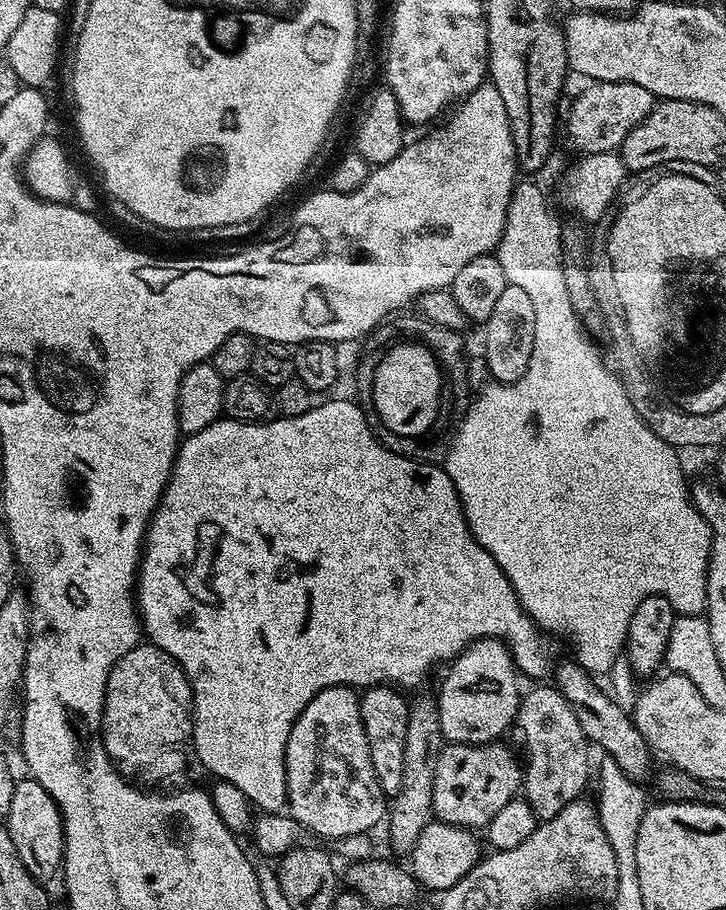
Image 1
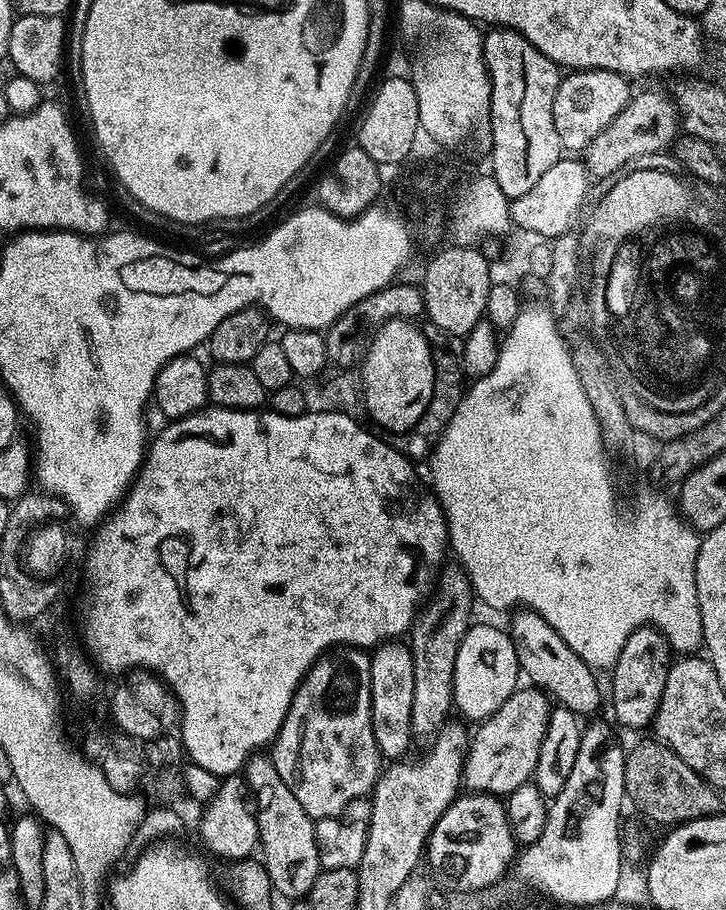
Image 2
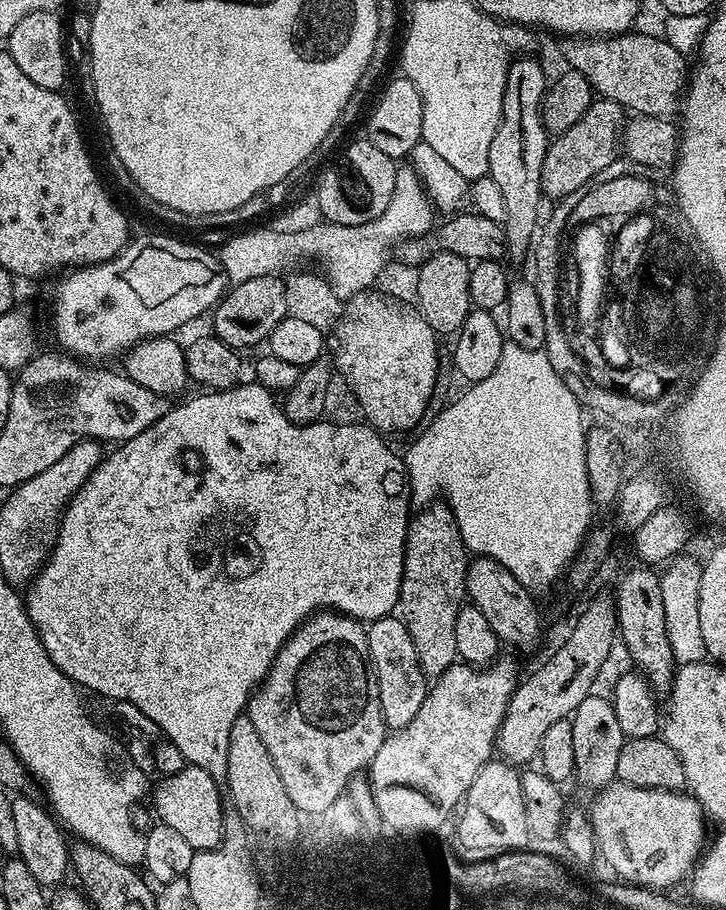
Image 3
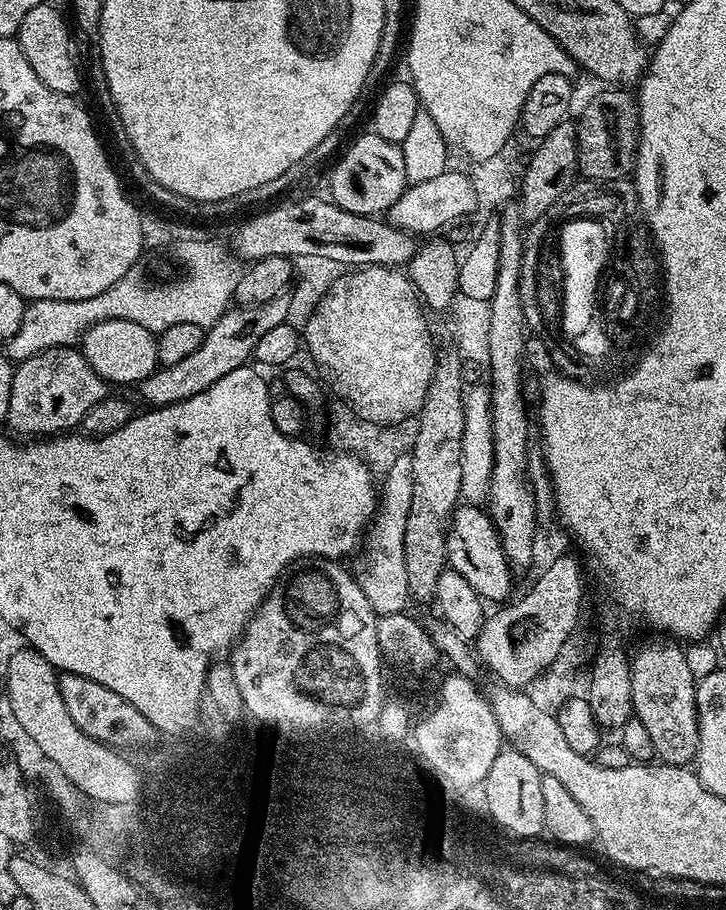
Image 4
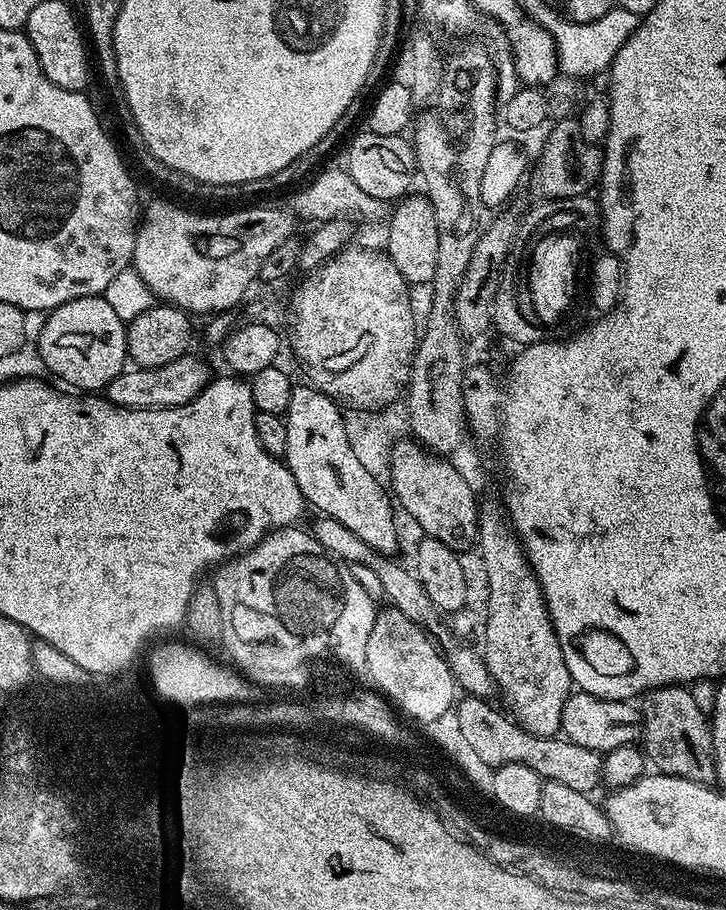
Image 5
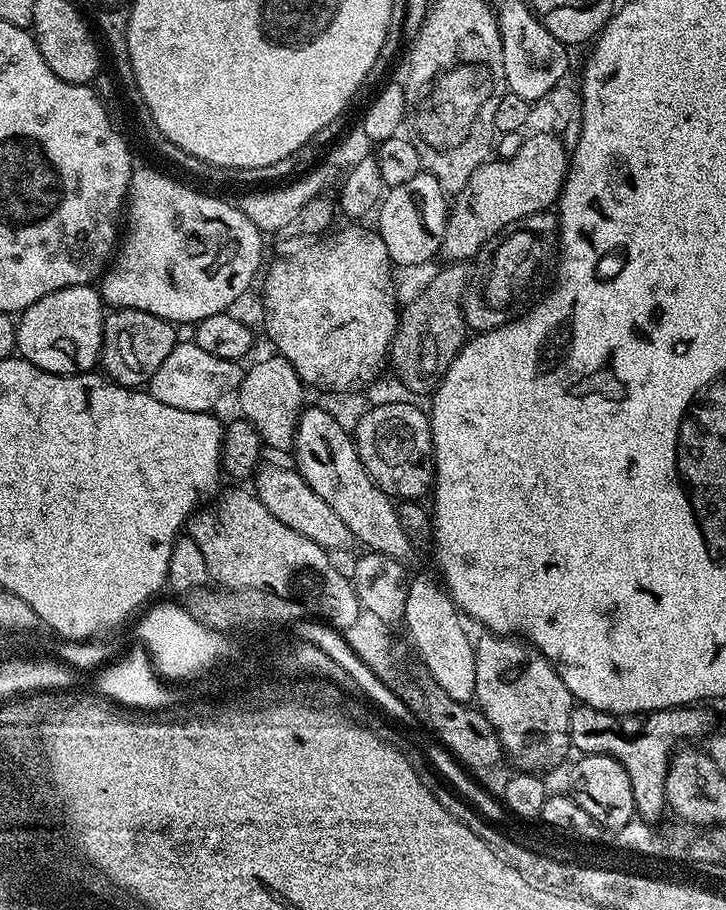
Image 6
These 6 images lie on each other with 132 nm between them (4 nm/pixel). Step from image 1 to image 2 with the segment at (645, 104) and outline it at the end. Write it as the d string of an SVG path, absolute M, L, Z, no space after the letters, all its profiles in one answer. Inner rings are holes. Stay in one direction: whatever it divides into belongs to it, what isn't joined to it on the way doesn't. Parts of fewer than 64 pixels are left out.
M586 68L572 70L561 75L558 94L554 94L554 130L558 130L558 142L565 153L583 153L588 144L594 142L596 135L628 105L628 101L634 95L634 88L631 88L628 84L631 84L629 77L619 76L616 72L610 70L590 70Z

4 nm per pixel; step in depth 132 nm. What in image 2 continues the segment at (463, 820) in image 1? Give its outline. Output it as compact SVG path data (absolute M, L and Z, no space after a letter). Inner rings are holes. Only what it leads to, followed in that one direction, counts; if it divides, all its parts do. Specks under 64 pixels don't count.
M517 687L498 710L475 725L476 733L471 733L468 751L464 754L462 784L469 793L486 792L490 796L507 798L516 787L535 777L538 750L542 750L542 738L553 705L541 689L527 687Z

